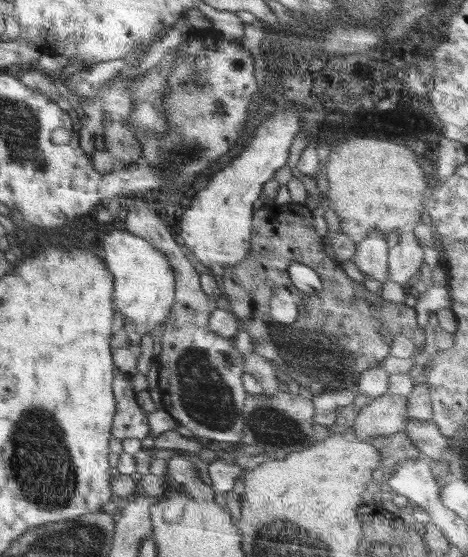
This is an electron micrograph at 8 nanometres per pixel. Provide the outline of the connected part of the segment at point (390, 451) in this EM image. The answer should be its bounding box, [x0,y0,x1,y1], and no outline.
[368,432,424,468]

